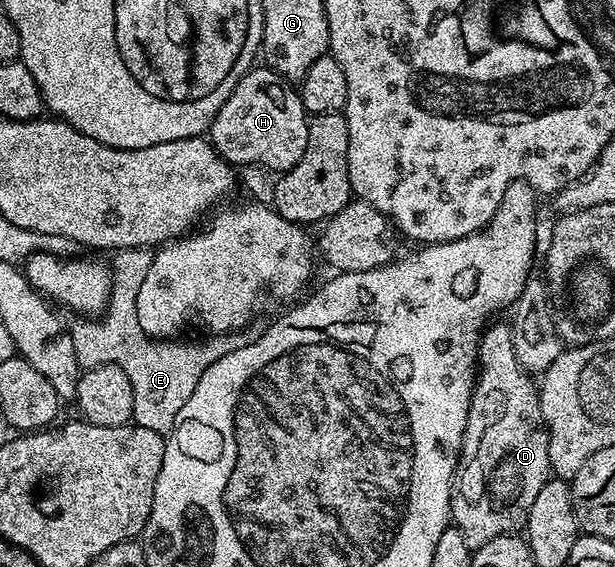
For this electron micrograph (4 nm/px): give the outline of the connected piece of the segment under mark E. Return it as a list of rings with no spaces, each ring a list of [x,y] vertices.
[[[147,248],[118,251],[109,262],[111,298],[105,316],[98,320],[72,321],[69,329],[80,367],[113,364],[121,368],[129,376],[129,384],[133,384],[134,425],[166,435],[177,420],[177,412],[193,396],[193,388],[197,388],[197,380],[201,380],[205,368],[233,352],[241,342],[235,336],[207,336],[204,342],[191,343],[148,338],[137,318],[137,288],[141,288],[141,280],[149,272],[152,257],[152,251]]]

